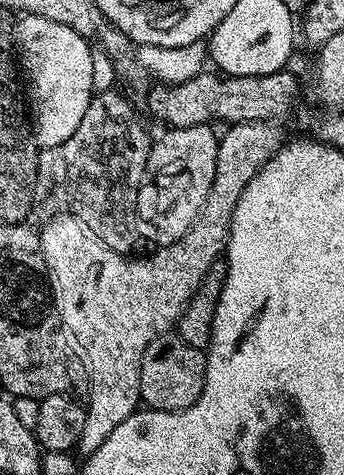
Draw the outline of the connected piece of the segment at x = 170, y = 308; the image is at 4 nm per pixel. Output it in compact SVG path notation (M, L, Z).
M264 120L230 124L224 129L225 133L220 133L215 158L215 182L211 182L207 202L199 210L195 222L189 227L187 234L183 234L183 238L160 245L142 260L133 260L137 258L109 249L91 234L87 222L78 216L57 220L45 232L45 237L41 240L41 258L47 287L55 301L55 315L61 320L61 331L69 337L73 353L83 362L87 377L89 400L85 404L83 434L76 446L76 451L81 452L82 457L99 450L99 446L107 442L111 430L115 430L119 422L127 422L127 418L138 411L141 404L139 370L143 354L155 337L166 335L176 325L181 311L203 282L207 270L211 270L211 266L222 259L229 242L229 227L233 211L239 202L239 194L243 194L247 182L251 182L257 171L281 149L283 137L273 128L276 127L270 121Z

